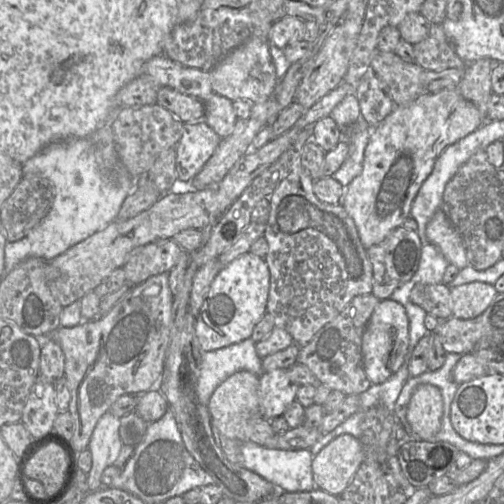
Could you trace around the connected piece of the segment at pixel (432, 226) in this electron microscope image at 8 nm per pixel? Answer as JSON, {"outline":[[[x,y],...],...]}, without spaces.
{"outline":[[[438,209],[428,222],[426,236],[448,263],[460,270],[469,265],[462,239],[442,209]]]}

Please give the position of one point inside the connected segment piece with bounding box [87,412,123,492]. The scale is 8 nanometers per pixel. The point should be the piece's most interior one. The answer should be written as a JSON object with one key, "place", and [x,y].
{"place":[105,445]}

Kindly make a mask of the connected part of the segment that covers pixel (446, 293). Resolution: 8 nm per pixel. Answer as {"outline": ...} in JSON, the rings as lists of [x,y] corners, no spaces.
{"outline":[[[416,284],[410,292],[411,301],[437,319],[448,319],[452,314],[451,288],[447,284]]]}

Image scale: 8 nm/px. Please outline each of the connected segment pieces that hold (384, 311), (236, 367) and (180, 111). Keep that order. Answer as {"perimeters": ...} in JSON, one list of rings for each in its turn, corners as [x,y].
{"perimeters":[[[[380,300],[362,337],[363,367],[372,384],[385,382],[405,362],[409,347],[409,319],[403,305],[392,300]]],[[[249,338],[217,350],[202,352],[196,387],[197,398],[202,405],[207,406],[215,389],[234,373],[249,371],[258,377],[265,373],[255,344]]],[[[160,86],[155,104],[170,111],[183,123],[198,122],[204,119],[205,106],[201,100],[168,86]]]]}

